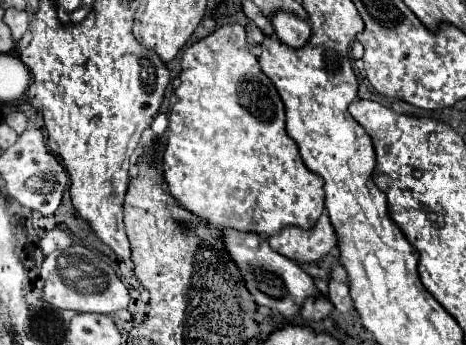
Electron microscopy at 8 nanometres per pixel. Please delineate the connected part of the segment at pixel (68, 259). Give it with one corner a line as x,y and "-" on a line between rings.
71,244
65,250
49,254
41,266
41,278
45,280
45,300
61,310
113,314
127,308
131,300
127,286
117,278
115,270
101,258
101,254
81,244

